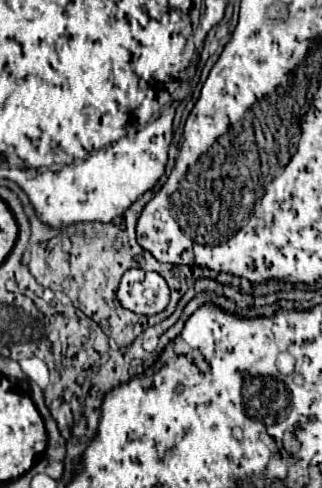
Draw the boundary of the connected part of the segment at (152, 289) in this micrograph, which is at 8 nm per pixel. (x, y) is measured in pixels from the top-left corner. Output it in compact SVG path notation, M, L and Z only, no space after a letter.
M127 270L121 278L117 296L123 308L147 316L163 312L169 304L167 282L159 274L145 270Z

